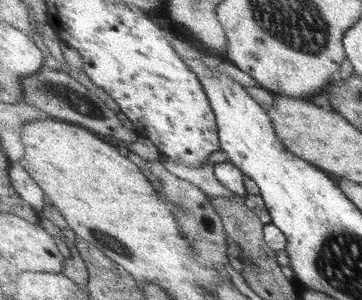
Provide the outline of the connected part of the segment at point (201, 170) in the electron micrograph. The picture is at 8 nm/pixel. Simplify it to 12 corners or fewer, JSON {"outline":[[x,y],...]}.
{"outline":[[166,155],[160,161],[173,175],[211,198],[233,197],[216,176],[213,164],[179,165]]}

